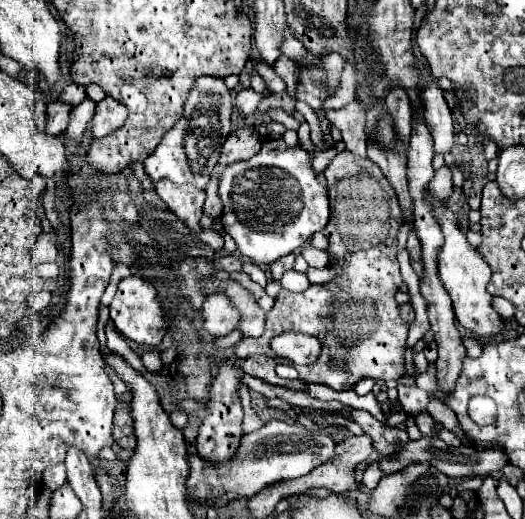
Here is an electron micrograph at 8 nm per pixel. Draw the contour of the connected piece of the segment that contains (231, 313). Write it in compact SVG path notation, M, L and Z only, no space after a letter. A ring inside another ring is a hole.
M223 293L207 296L203 303L203 329L213 337L223 337L231 333L239 321L239 313L231 309L231 303Z

